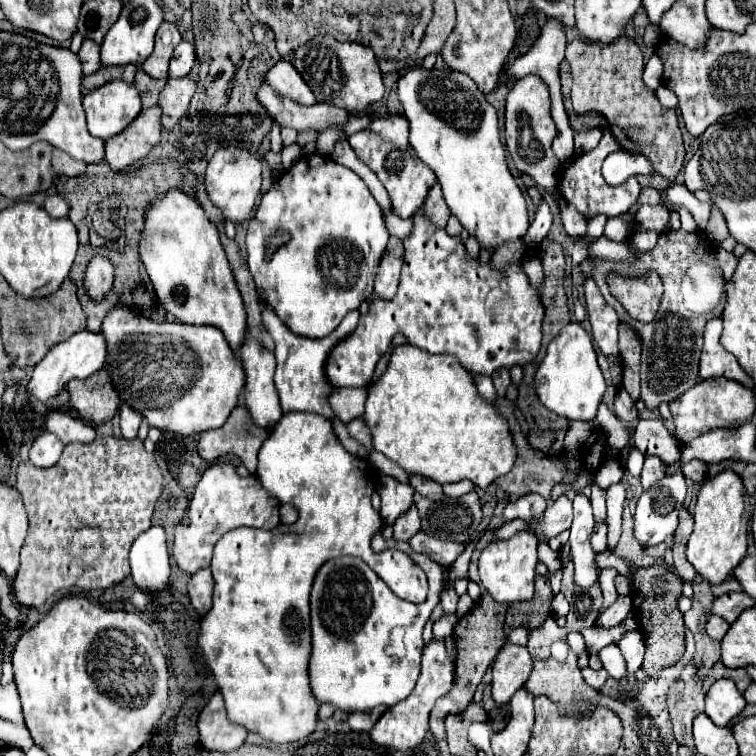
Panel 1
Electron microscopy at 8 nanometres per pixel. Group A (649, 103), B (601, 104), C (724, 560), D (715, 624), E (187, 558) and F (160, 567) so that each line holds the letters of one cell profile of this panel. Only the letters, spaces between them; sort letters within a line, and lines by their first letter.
A B
C
D
E
F

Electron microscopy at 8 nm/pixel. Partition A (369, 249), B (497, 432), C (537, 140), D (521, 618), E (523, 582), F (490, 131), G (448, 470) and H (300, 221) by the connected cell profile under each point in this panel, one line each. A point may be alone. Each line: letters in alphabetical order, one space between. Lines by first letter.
A H
B G
C
D
E
F

